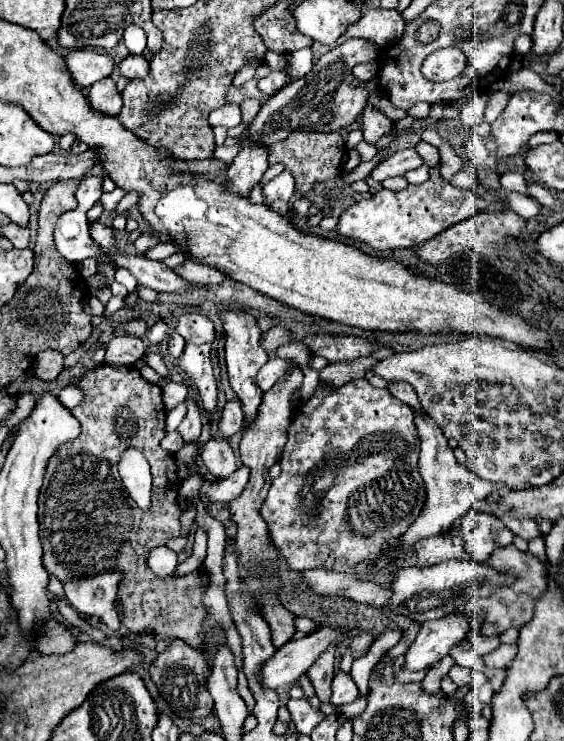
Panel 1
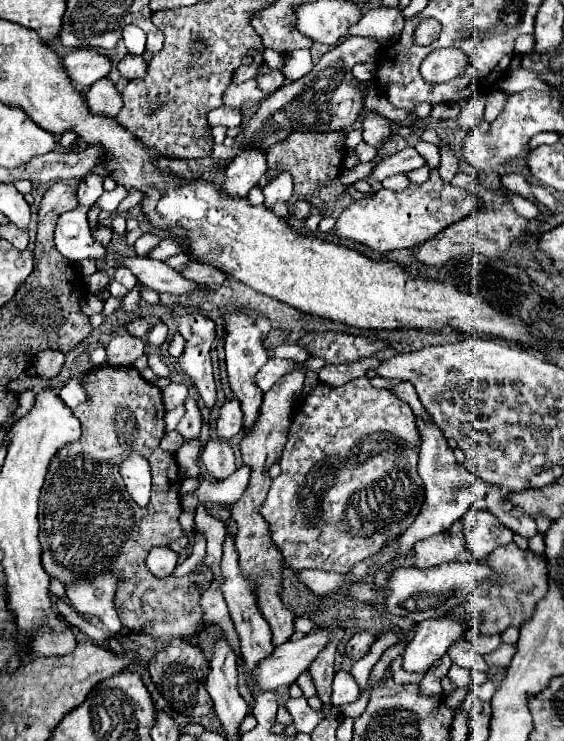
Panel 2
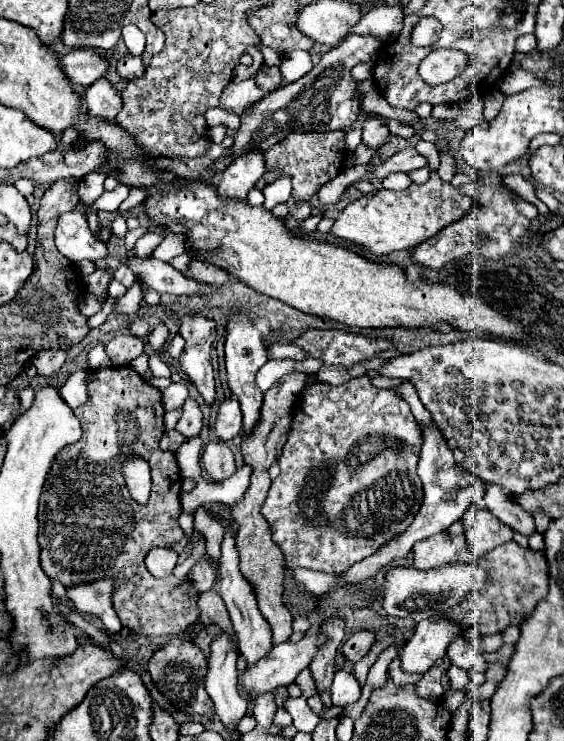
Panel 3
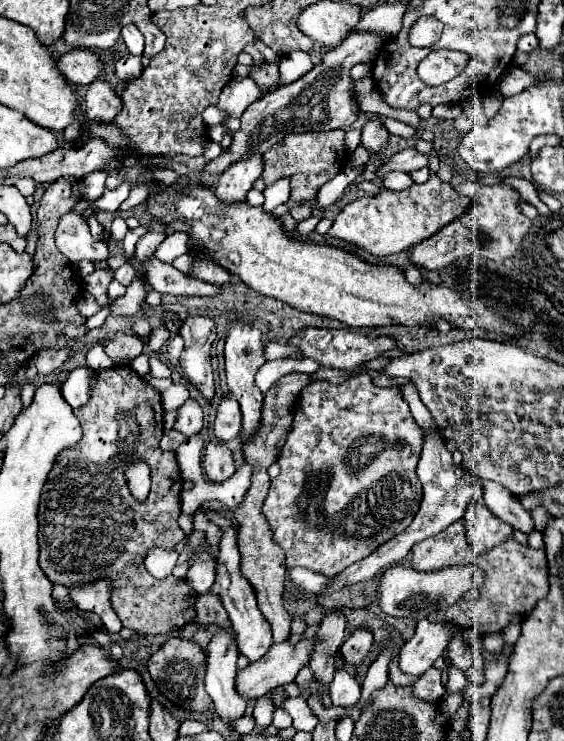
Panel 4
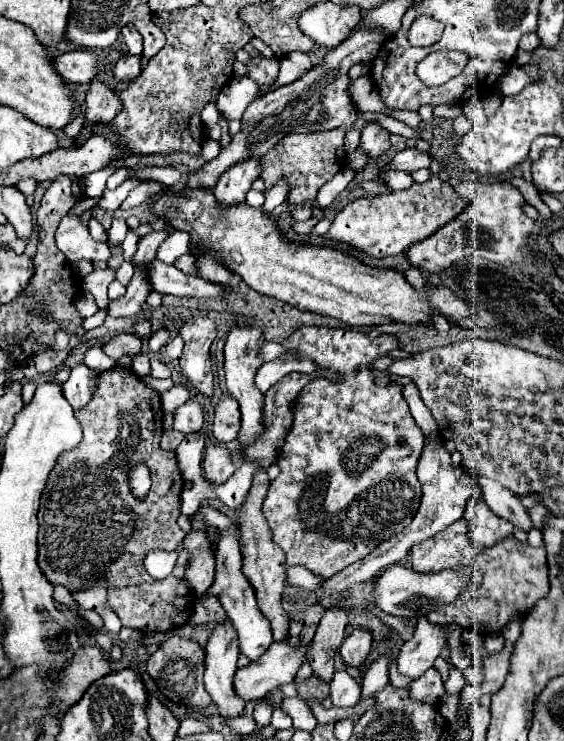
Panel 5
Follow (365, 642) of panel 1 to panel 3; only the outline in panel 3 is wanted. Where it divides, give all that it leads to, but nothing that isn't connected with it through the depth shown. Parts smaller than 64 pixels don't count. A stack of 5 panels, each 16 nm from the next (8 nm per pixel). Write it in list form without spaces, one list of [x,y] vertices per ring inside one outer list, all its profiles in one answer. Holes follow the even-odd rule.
[[[356,632],[356,634],[352,634],[352,638],[346,640],[344,656],[350,662],[358,662],[360,658],[364,658],[370,652],[370,646],[372,646],[372,634],[370,632]]]

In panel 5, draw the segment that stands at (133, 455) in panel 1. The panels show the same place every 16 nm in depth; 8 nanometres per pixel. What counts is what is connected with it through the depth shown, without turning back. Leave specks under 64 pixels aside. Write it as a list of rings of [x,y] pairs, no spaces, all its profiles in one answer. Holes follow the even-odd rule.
[[[136,464],[128,468],[128,480],[130,480],[130,490],[138,500],[144,500],[148,490],[150,490],[150,470],[144,464]]]

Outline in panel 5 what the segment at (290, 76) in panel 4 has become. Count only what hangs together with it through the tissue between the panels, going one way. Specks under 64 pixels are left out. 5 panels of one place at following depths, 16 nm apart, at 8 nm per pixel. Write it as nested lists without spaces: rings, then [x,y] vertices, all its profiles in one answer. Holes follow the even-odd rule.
[[[292,52],[290,56],[282,58],[282,62],[280,62],[280,78],[276,80],[276,84],[270,90],[298,80],[310,68],[312,68],[312,62],[310,62],[308,54],[304,54],[304,52]]]

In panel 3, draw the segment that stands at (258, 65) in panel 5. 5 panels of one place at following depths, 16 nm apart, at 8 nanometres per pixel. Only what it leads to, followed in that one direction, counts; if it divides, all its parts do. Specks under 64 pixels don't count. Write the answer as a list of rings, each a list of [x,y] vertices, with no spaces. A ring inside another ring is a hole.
[[[268,68],[266,72],[258,72],[258,74],[254,76],[254,80],[258,82],[258,88],[260,88],[262,92],[266,92],[266,94],[270,94],[270,92],[274,92],[276,88],[282,86],[282,74],[280,74],[278,68]]]

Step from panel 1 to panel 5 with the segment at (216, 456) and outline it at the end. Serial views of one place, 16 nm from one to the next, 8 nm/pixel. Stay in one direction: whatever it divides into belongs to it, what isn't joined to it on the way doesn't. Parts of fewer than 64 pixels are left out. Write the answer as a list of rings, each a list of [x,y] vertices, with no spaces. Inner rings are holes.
[[[208,444],[202,458],[204,476],[212,484],[222,484],[234,474],[230,450],[224,444]]]

